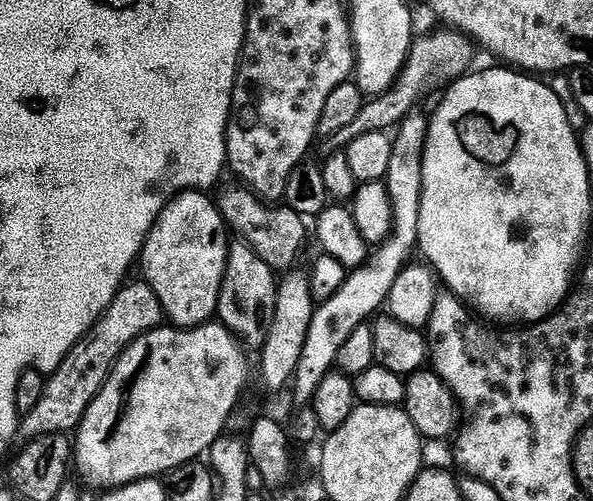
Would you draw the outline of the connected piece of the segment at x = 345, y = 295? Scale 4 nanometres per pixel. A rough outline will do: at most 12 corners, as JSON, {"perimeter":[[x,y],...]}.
{"perimeter":[[404,118],[385,179],[391,234],[316,305],[289,387],[308,405],[419,245],[428,119]]}

